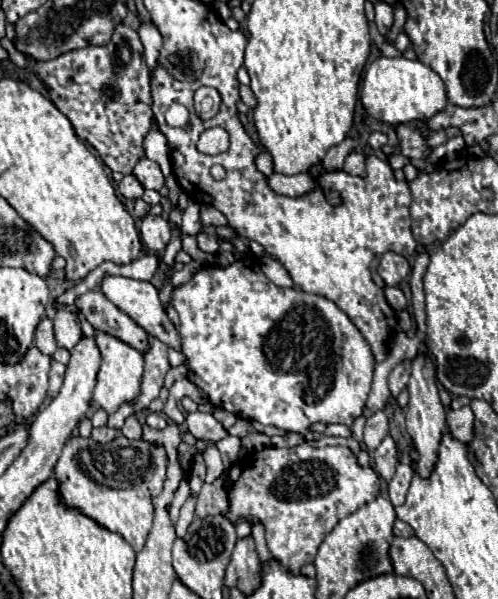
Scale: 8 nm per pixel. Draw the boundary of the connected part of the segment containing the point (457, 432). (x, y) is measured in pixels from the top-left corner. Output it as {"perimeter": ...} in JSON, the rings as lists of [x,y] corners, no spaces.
{"perimeter":[[[462,406],[458,410],[450,410],[446,416],[446,426],[454,438],[468,444],[474,438],[474,412],[472,412],[472,408]]]}

